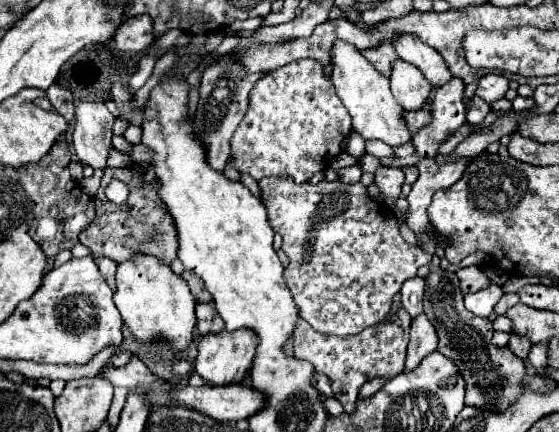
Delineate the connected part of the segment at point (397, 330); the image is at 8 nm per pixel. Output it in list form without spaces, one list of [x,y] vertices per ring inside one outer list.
[[[399,308],[387,320],[351,336],[325,336],[315,332],[305,320],[299,318],[295,334],[293,334],[293,348],[295,356],[301,360],[309,360],[315,372],[323,372],[331,380],[333,396],[343,404],[345,412],[355,410],[355,402],[359,396],[359,388],[377,376],[393,378],[405,368],[405,352],[409,342],[409,326],[411,316],[405,308]]]

